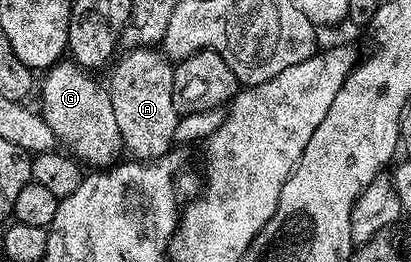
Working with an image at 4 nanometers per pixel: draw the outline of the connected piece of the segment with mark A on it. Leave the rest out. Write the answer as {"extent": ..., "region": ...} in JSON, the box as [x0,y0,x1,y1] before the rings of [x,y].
{"extent":[107,47,179,163],"region":[[[153,47],[131,49],[124,55],[126,57],[121,62],[118,60],[112,66],[112,69],[114,68],[113,74],[110,75],[109,81],[107,80],[107,88],[111,95],[111,108],[115,111],[115,119],[119,122],[121,144],[127,150],[128,156],[138,161],[152,163],[157,158],[166,156],[172,150],[169,148],[175,145],[179,120],[175,99],[173,98],[173,70],[175,65],[165,56],[164,52]]]}

